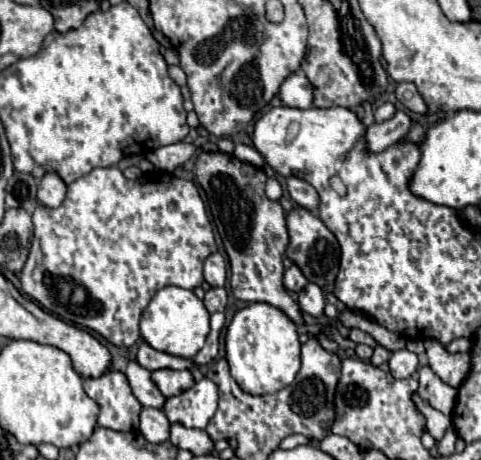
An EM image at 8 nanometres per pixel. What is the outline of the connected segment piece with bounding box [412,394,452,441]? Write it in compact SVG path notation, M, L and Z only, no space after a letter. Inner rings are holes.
M413 394L413 401L417 409L425 416L426 418L426 428L427 432L436 440L440 441L446 430L452 428L452 418L446 416L441 412L433 409L418 396L418 394Z

